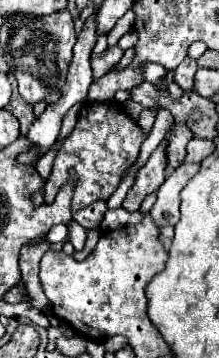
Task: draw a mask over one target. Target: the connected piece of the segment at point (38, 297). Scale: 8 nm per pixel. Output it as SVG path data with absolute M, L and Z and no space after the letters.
M45 241L39 244L37 247L30 247L28 244L24 244L19 253L19 267L21 270L21 279L27 283L27 289L29 289L29 295L33 297L33 305L41 311L48 312L51 310L49 301L43 289L41 289L41 283L39 283L39 262L43 254L49 250L50 243Z

